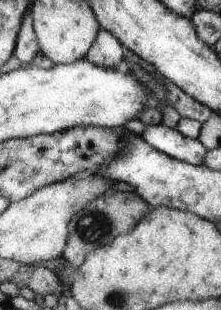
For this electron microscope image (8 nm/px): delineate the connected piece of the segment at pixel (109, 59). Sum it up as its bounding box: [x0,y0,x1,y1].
[86,29,127,69]

